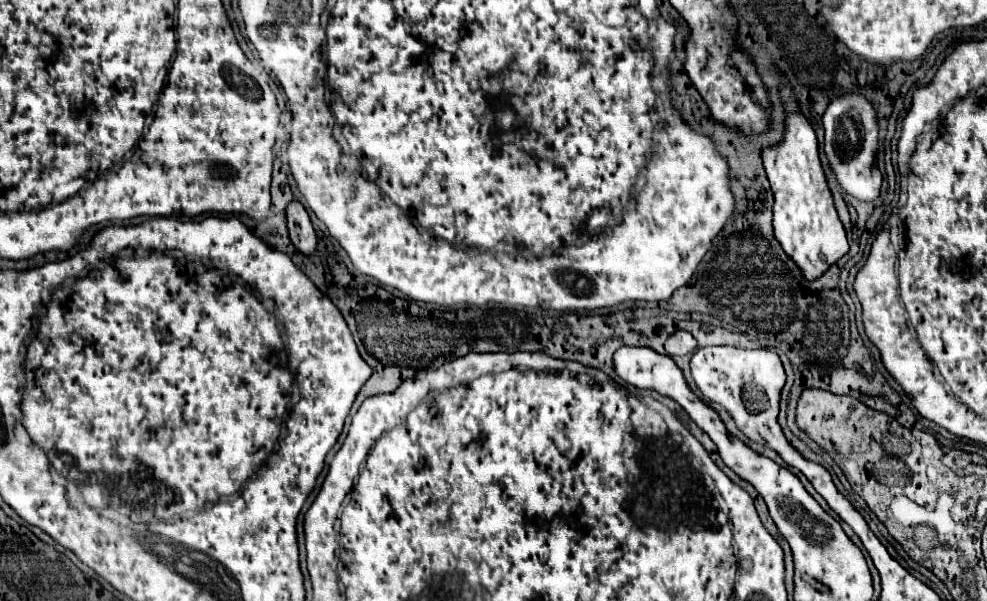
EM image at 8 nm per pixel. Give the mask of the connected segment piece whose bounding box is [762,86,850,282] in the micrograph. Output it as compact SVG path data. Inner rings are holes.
M784 86L782 90L782 100L786 102L786 136L784 142L774 146L774 148L764 148L764 168L770 180L770 188L774 194L774 236L780 242L782 250L786 252L786 256L790 256L790 260L794 260L794 264L800 268L804 280L814 282L818 280L834 262L838 262L842 256L848 254L850 246L848 246L848 238L846 238L846 230L836 214L834 208L834 200L832 200L832 192L826 184L826 176L824 170L820 166L820 158L818 158L818 140L816 134L812 130L812 126L808 124L808 120L798 112L798 104L792 98L792 90L788 86Z

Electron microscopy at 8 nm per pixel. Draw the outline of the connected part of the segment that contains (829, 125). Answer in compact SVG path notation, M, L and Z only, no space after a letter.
M848 92L848 96L838 96L832 100L822 116L822 126L826 130L826 156L838 178L838 184L858 200L870 202L880 194L882 174L876 166L878 150L878 120L872 102L858 92Z

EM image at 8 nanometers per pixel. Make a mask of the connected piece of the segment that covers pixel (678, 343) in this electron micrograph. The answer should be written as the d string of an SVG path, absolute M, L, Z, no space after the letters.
M678 330L666 340L664 348L666 348L668 356L684 356L684 354L690 354L696 350L696 340L690 332Z

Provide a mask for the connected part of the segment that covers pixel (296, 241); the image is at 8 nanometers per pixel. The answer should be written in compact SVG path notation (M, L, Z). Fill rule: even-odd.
M294 200L288 204L286 222L288 222L288 232L290 232L292 244L300 252L312 254L316 250L316 232L312 228L312 222L310 222L306 208L300 202Z

